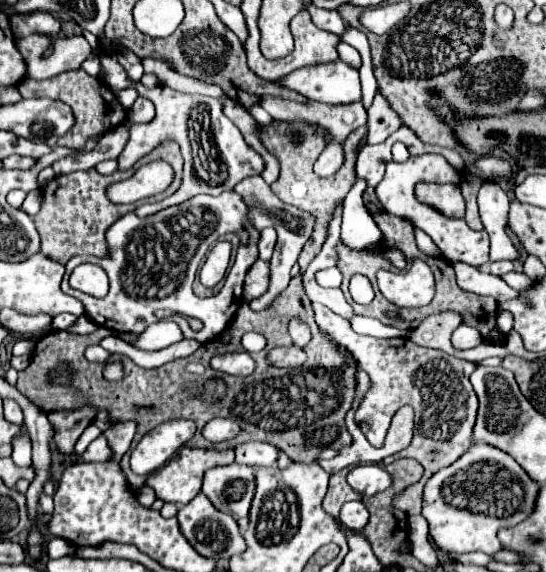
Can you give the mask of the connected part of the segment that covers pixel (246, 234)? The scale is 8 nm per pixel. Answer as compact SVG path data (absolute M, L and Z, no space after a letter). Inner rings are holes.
M222 192L220 196L194 196L192 200L170 206L166 210L156 212L154 216L136 216L134 212L122 216L106 230L108 256L74 256L66 264L66 274L62 280L62 290L68 296L80 298L84 302L86 316L110 330L116 332L144 332L152 322L156 322L156 310L172 310L182 316L192 316L204 322L200 332L186 332L186 338L194 338L200 344L214 340L224 332L224 328L232 322L238 306L242 304L243 284L252 262L258 258L258 230L254 230L246 218L248 208L242 198L234 192ZM238 232L242 238L244 250L237 250L235 262L230 269L224 288L218 296L200 300L192 292L192 282L200 264L200 256L224 234ZM82 262L96 262L102 266L110 278L110 292L102 300L96 300L88 294L82 294L68 284L68 276Z

